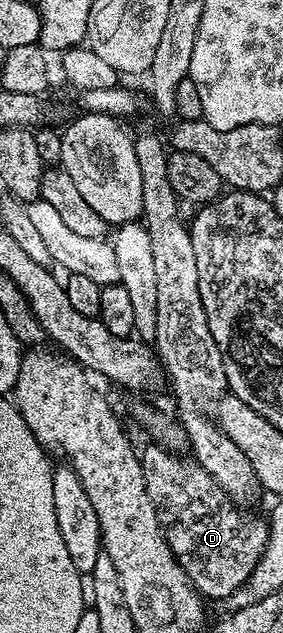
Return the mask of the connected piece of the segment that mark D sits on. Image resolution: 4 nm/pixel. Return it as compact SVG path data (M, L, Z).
M148 443L144 453L142 449L142 464L146 495L150 495L150 503L154 505L166 543L186 571L190 583L205 599L223 599L238 591L238 587L242 587L242 583L250 579L254 567L258 567L258 559L262 559L262 551L266 551L267 520L263 516L251 517L250 514L244 513L248 511L237 505L235 501L231 501L226 491L222 491L222 487L218 487L218 483L214 483L214 479L210 479L210 475L206 475L206 471L202 471L202 467L197 465L195 460L179 452L172 452L161 445Z

